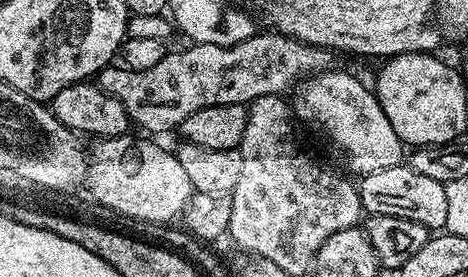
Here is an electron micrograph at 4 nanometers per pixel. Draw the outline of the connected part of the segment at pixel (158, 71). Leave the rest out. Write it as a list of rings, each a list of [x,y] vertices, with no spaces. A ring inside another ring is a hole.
[[[206,43],[190,44],[187,47],[187,50],[182,50],[179,54],[167,52],[164,60],[156,64],[156,68],[117,70],[117,65],[114,64],[106,67],[104,88],[124,104],[135,127],[143,126],[154,134],[162,134],[165,130],[173,131],[184,119],[192,116],[192,112],[214,106],[214,100],[218,98],[222,72],[220,62],[224,62],[224,47]]]

